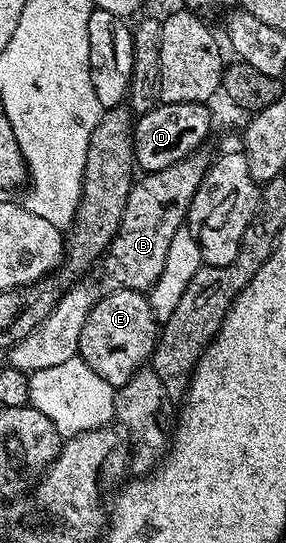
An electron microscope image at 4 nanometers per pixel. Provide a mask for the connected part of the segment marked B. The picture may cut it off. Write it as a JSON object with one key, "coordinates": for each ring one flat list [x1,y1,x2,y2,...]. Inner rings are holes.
{"coordinates":[[194,154,167,166,158,172,146,172,134,183,123,210,121,229,109,243,103,257,105,276,110,289,126,288,145,292,163,274,163,262,167,262,167,250,171,250,171,238,186,223,195,190,203,182,207,160]]}

